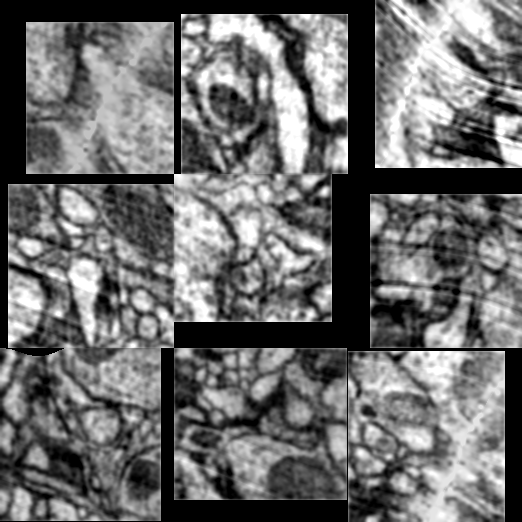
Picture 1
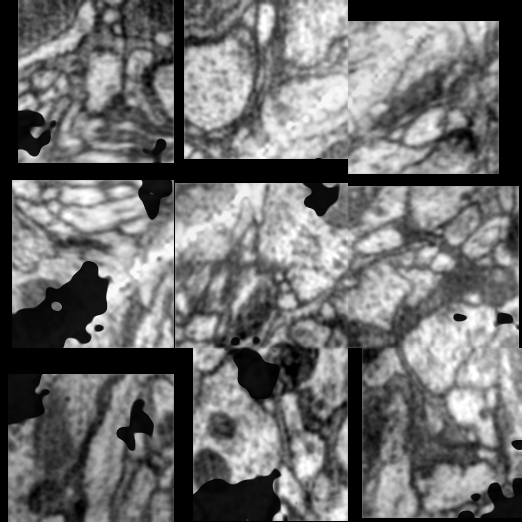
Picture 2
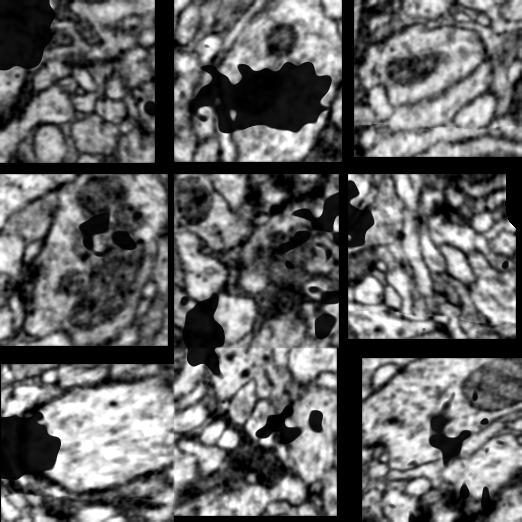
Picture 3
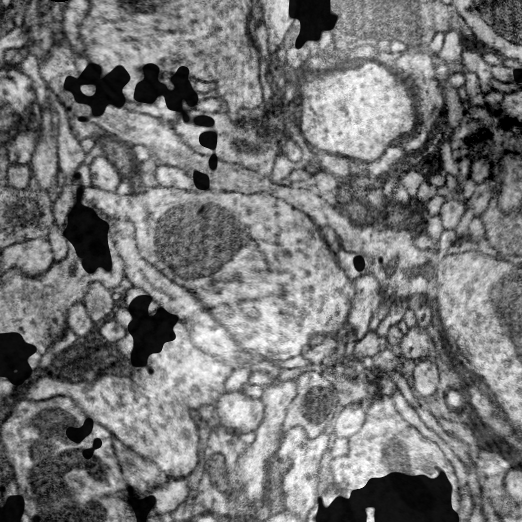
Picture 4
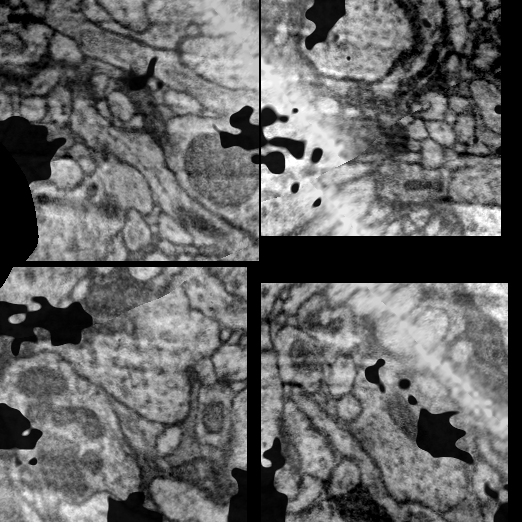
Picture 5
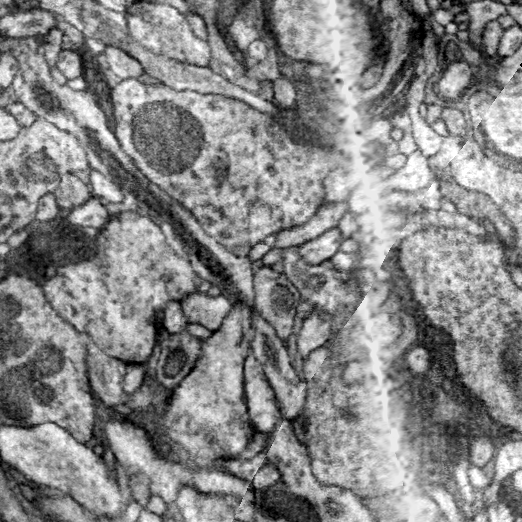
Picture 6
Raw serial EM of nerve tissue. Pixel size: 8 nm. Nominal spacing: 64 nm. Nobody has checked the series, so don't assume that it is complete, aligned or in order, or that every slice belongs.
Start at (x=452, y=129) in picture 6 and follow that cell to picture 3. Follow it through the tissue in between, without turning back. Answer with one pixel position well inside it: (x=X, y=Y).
(x=7, y=512)

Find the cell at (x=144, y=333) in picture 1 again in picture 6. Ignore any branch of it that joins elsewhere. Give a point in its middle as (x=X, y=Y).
(x=492, y=32)

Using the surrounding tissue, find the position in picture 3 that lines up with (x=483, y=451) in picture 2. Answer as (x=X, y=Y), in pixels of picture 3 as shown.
(x=12, y=293)

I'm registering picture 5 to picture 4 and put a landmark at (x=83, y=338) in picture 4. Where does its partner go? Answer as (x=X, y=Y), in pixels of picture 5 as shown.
(x=109, y=275)

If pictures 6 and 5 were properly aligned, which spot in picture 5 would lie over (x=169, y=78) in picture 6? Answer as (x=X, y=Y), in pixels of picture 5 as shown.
(x=225, y=109)

